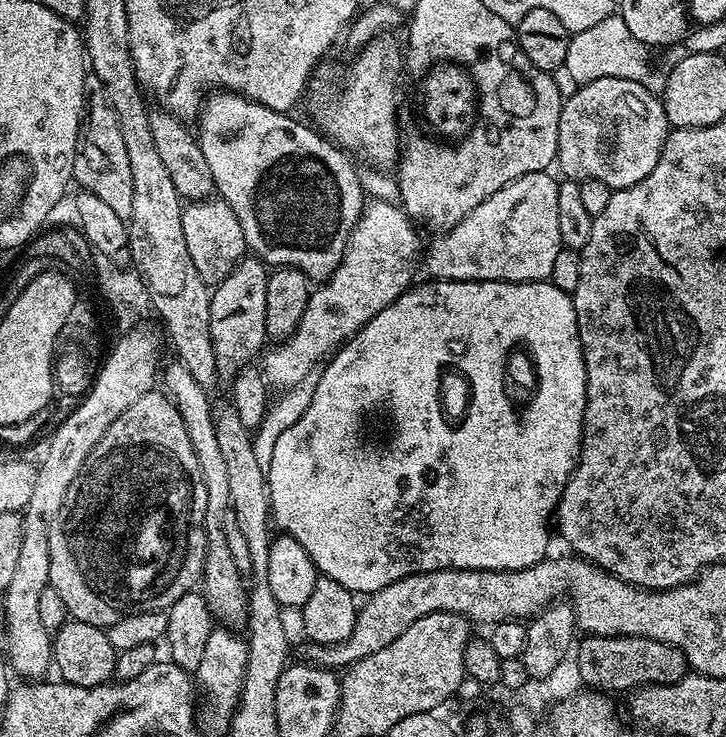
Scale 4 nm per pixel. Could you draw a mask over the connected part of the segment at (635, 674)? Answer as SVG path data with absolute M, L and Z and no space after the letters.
M585 635L583 639L574 648L576 672L592 690L603 690L608 694L627 693L646 684L673 684L690 672L681 648L654 638Z

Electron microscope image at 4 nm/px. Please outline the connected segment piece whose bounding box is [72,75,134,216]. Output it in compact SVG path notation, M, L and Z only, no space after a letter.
M89 75L86 88L91 95L86 100L86 111L82 117L80 133L76 139L76 153L72 178L83 191L98 194L106 206L114 209L114 214L124 216L134 210L134 177L130 174L130 157L126 154L126 141L122 139L122 130L116 112L108 105L98 78Z

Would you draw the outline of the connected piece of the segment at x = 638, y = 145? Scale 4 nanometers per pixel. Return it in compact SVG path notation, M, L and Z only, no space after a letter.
M616 76L602 77L589 84L581 84L575 91L577 92L569 100L567 97L560 105L556 151L558 168L568 175L565 177L569 181L597 179L613 190L629 188L642 182L642 178L646 178L646 174L650 174L650 170L658 166L658 158L670 131L663 99L655 91L638 82Z

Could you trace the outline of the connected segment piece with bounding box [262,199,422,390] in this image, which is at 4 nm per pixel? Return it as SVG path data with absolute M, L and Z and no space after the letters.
M373 199L365 203L358 222L352 228L352 233L348 235L348 245L344 255L340 257L339 266L317 287L320 288L317 292L315 289L309 295L306 310L298 326L292 331L292 335L273 343L271 345L273 348L269 347L263 353L262 375L273 389L285 390L294 386L296 382L301 382L302 378L313 373L318 360L323 361L331 357L341 345L351 340L366 322L370 322L370 318L386 310L386 306L393 304L405 292L413 283L412 275L415 274L416 268L418 272L422 264L422 244L420 248L420 236L416 231L418 231L417 225L413 223L400 204Z

